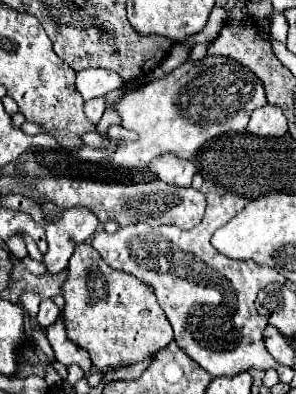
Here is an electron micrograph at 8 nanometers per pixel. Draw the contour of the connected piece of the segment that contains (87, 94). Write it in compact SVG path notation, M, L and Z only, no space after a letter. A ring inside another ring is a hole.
M105 68L81 70L81 72L77 72L77 80L75 80L75 86L77 86L79 94L83 96L83 100L105 96L107 92L117 90L121 84L123 84L121 76L117 76L117 72L105 70Z

